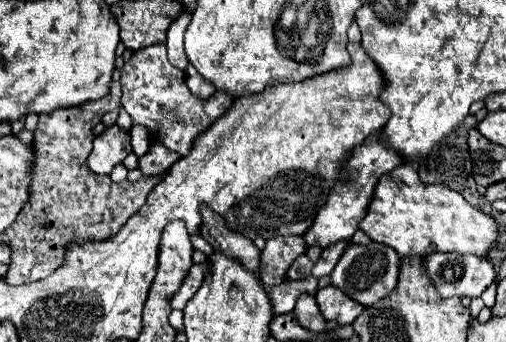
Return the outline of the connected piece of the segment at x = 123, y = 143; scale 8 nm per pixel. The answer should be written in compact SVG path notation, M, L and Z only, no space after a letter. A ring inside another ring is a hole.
M117 125L107 127L105 133L95 137L93 151L87 159L87 165L97 175L109 175L111 169L131 153L129 133L121 131Z

